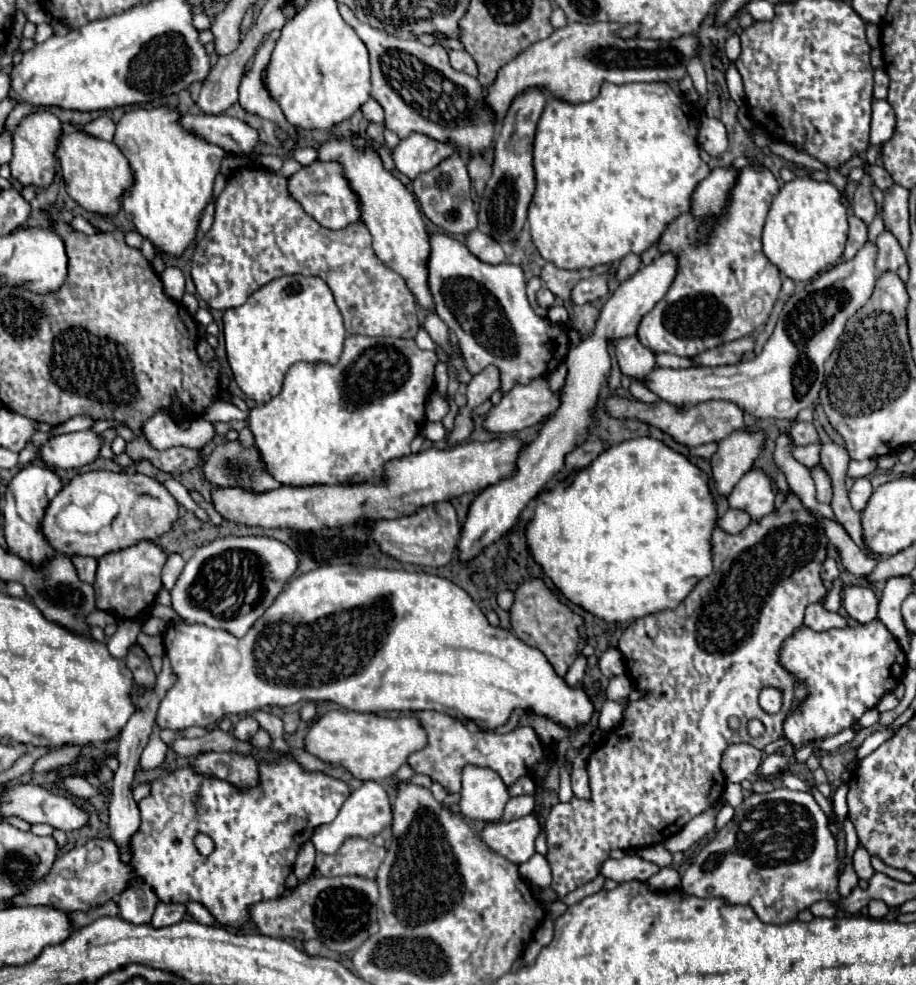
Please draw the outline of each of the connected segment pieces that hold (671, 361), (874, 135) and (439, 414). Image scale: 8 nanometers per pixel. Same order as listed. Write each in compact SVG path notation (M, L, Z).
M656 354L656 364L664 366L664 368L690 368L690 366L696 366L692 360L682 358L682 356L674 356L674 354Z
M886 100L872 102L872 122L870 122L870 144L882 146L892 138L896 124L896 114Z
M434 392L426 406L426 420L442 420L448 414L448 394Z

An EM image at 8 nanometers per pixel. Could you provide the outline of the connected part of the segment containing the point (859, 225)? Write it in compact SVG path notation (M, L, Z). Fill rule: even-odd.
M852 214L852 216L848 216L848 222L850 222L850 232L848 232L848 242L846 242L842 260L852 260L856 256L856 252L866 244L866 236L868 236L868 228L860 218L856 218Z

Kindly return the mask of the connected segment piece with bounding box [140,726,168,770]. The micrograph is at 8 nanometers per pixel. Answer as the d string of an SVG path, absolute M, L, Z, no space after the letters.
M156 726L156 728L152 730L152 734L150 734L150 740L148 740L144 752L142 752L140 768L142 768L142 770L152 770L152 768L160 766L160 764L164 762L164 758L166 758L166 750L168 750L168 746L162 742L162 738L160 738L160 728Z

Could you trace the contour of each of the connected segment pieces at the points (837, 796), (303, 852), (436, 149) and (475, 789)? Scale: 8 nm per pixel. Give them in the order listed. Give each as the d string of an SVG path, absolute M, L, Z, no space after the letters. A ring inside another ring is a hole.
M842 782L840 786L838 786L838 790L834 792L834 808L836 808L836 816L844 822L844 818L846 818L846 814L848 814L848 806L846 806L846 794L848 794L848 784L850 782Z
M306 842L306 844L300 848L298 858L296 858L296 862L294 862L294 874L298 876L300 882L306 880L306 878L312 874L312 870L314 870L314 856L316 856L316 850L314 850L312 842Z
M414 132L398 142L398 146L392 150L392 160L398 172L414 180L416 174L438 166L444 158L452 156L454 152L456 150L452 144L442 144L424 134Z
M474 764L464 766L460 796L460 810L466 818L488 822L496 822L510 800L502 778L494 770Z

